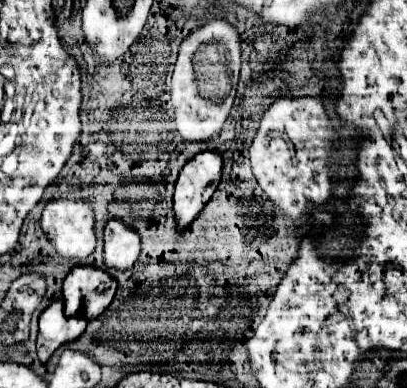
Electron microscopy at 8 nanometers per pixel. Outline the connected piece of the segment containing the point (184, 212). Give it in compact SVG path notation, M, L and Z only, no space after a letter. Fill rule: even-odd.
M203 151L195 155L179 173L173 197L173 211L177 231L185 231L205 203L215 193L221 179L221 155L215 151Z

